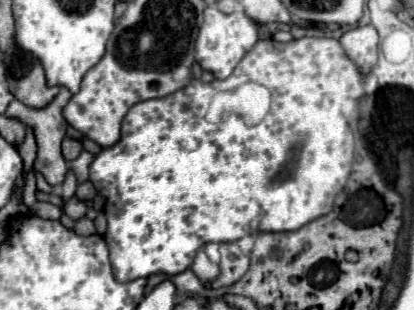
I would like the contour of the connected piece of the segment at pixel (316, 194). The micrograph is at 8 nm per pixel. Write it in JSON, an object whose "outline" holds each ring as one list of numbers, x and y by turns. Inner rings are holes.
{"outline":[[300,37,300,39,292,39,288,43,266,39,266,41,258,41,256,47,238,63,234,73,224,81,214,79,212,83,202,83,200,79,194,79,190,85,186,85,184,89,180,89,172,95,136,103,126,113,126,117,122,121,122,139,112,147,102,149,90,165,90,181,94,183,98,193,106,199,104,213,106,213,106,219,108,219,108,231,106,231,104,239,110,245,110,263,114,265,114,275,118,277,118,281,132,281,134,277,148,277,152,273,176,275,176,273,180,273,180,271,184,271,192,265,192,259,194,259,196,251,206,243,212,243,212,241,216,241,216,243,238,241,246,235,260,233,260,231,274,231,274,233,278,233,278,231,296,231,296,229,304,227,306,223,310,223,310,221,314,221,322,215,328,215,334,207,336,195,346,187,346,181,348,181,350,171,352,171,354,135,352,135,352,129,348,125,348,119,356,111,358,99,364,95,366,79,368,79,368,75,362,73,358,69,358,65,344,53,338,39,332,39,332,37],[246,81,258,81,258,83,266,85,272,91,270,113,258,125,246,125,242,119,224,119,218,125,208,123,206,121,206,111,208,111,208,105,210,105,212,97,218,91,236,89,238,85,242,85]]}

